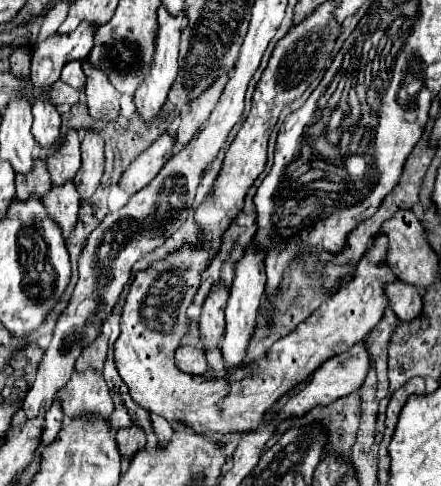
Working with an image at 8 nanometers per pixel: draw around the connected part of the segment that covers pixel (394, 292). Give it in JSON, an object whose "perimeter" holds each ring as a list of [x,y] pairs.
{"perimeter":[[[394,280],[392,284],[386,284],[384,292],[386,292],[390,308],[394,310],[398,320],[406,322],[406,320],[412,320],[414,316],[418,316],[418,312],[422,312],[422,296],[414,286]]]}

